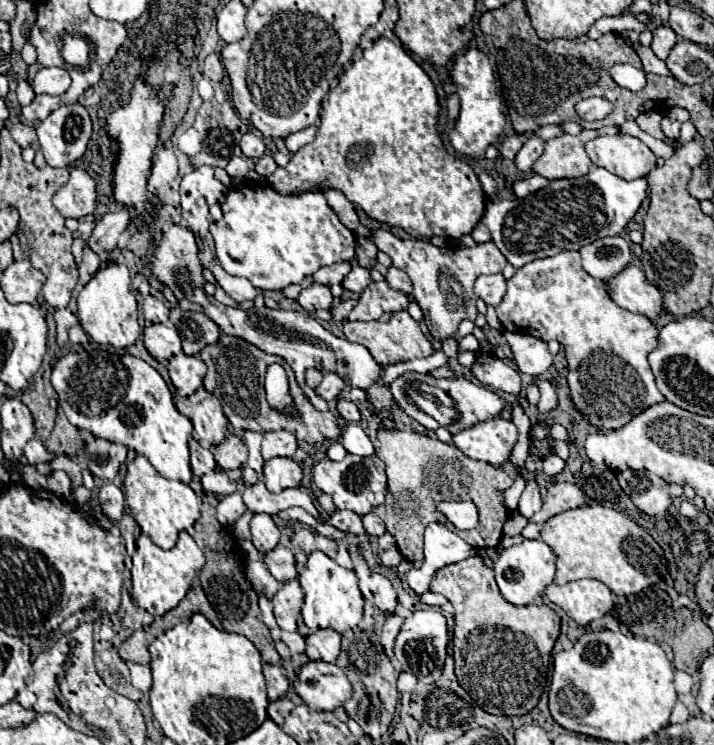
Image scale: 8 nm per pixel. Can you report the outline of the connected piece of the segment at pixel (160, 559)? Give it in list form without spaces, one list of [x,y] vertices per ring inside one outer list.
[[[181,531],[177,545],[169,551],[157,547],[147,535],[141,535],[139,539],[129,535],[125,540],[127,553],[133,557],[133,567],[130,570],[133,575],[131,597],[137,601],[139,607],[149,611],[151,615],[165,615],[185,597],[185,593],[191,587],[191,581],[203,569],[205,565],[203,551],[197,547],[197,543],[187,531]]]

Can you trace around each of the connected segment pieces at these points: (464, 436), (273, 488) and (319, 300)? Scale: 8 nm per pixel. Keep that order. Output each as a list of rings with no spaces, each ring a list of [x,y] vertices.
[[[489,419],[477,423],[471,429],[453,435],[453,445],[459,447],[467,457],[501,465],[511,459],[513,445],[517,443],[517,427],[511,419]]]
[[[275,457],[263,465],[263,477],[271,493],[281,493],[285,489],[299,487],[303,473],[301,473],[301,467],[293,459]]]
[[[313,283],[309,289],[303,289],[301,291],[301,295],[299,295],[297,301],[299,301],[299,305],[305,311],[313,313],[313,311],[319,311],[319,309],[329,309],[333,297],[331,297],[329,287],[319,285],[319,283]]]

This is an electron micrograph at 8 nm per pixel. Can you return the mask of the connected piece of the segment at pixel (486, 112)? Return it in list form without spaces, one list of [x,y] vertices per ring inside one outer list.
[[[469,49],[465,55],[455,59],[455,63],[451,67],[451,79],[455,81],[457,93],[461,97],[461,113],[457,117],[455,129],[451,131],[451,143],[457,151],[461,151],[473,159],[479,159],[485,155],[487,145],[491,145],[491,143],[499,145],[499,141],[503,137],[503,127],[505,127],[503,103],[495,89],[493,67],[481,51]]]

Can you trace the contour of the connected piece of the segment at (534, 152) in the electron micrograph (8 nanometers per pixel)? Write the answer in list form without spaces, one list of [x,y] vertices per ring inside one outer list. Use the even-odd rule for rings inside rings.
[[[535,135],[529,137],[529,141],[521,147],[521,151],[517,153],[515,157],[515,167],[521,171],[521,173],[529,173],[533,163],[537,161],[537,157],[541,157],[543,153],[543,141]]]

